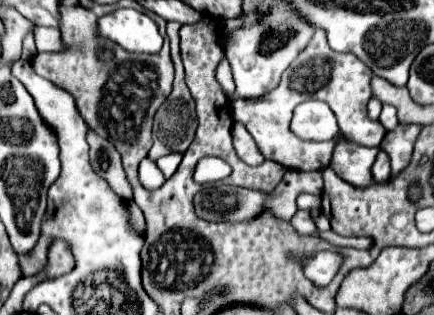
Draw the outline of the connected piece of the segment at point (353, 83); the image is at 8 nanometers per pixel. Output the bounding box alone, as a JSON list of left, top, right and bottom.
[231,30,387,170]

